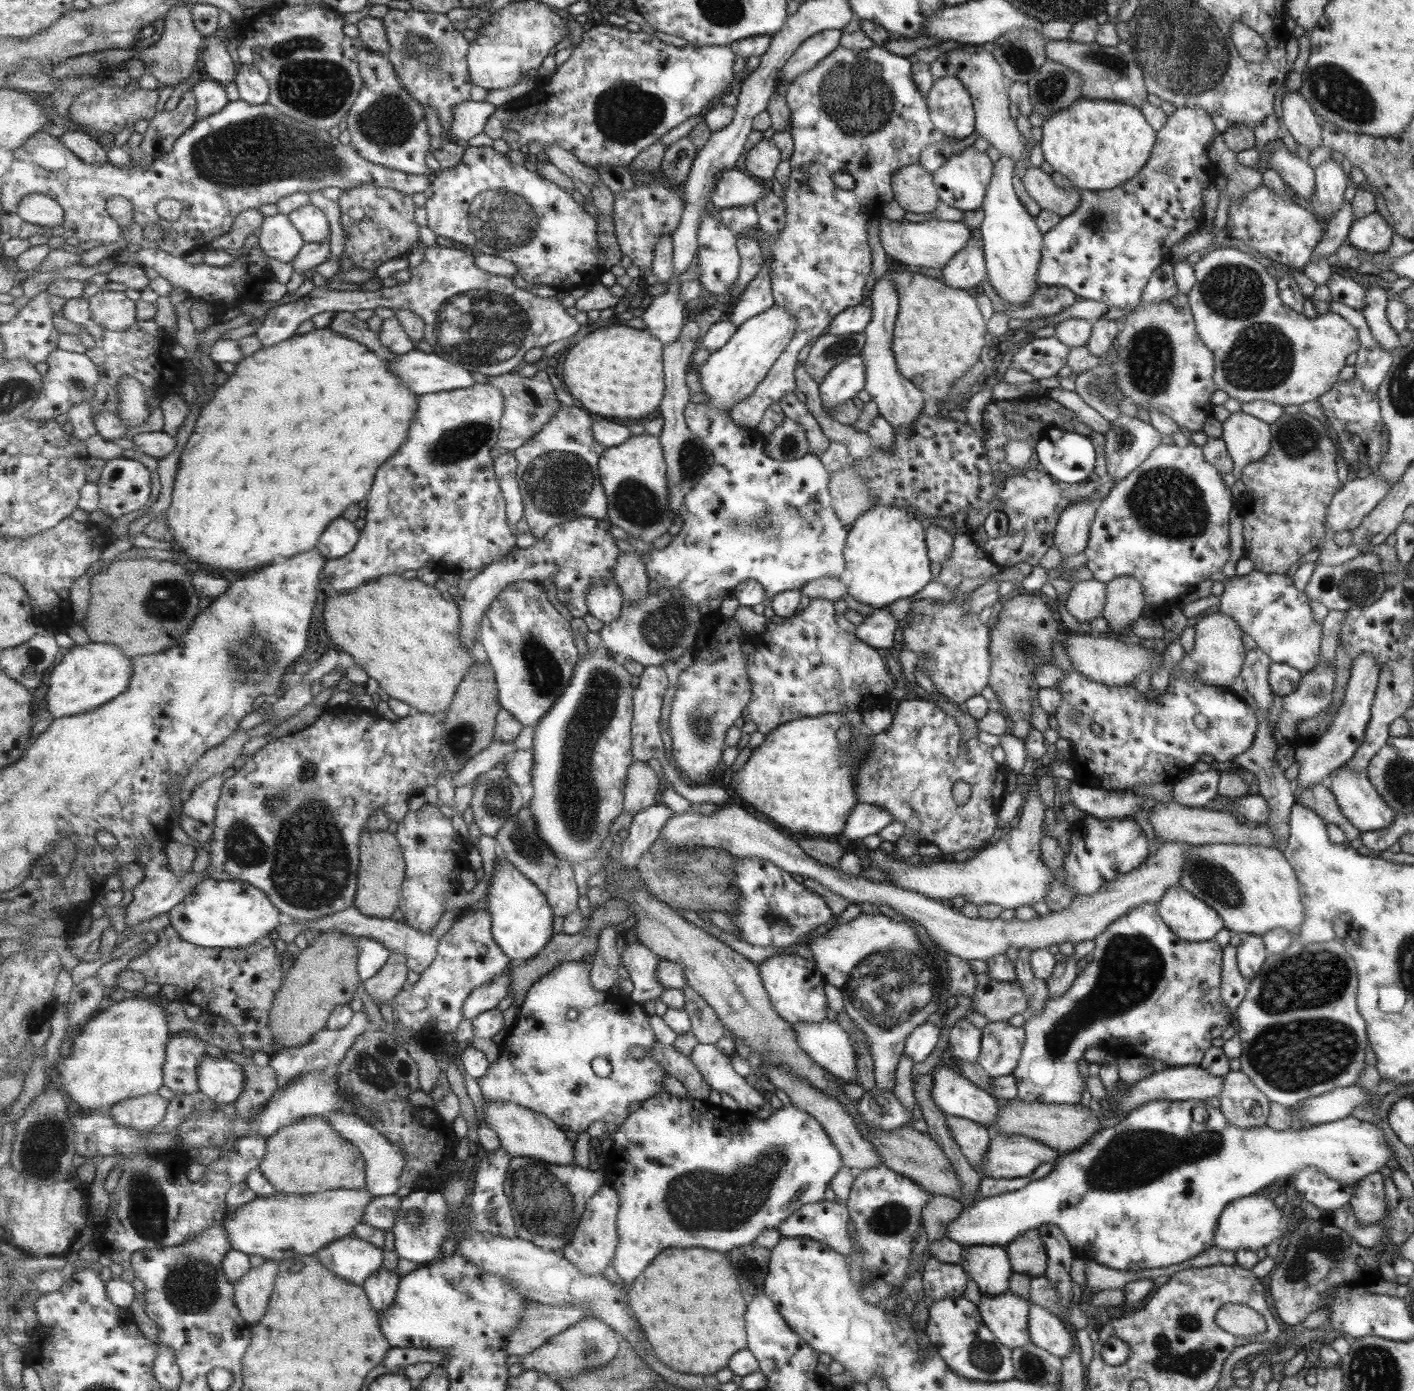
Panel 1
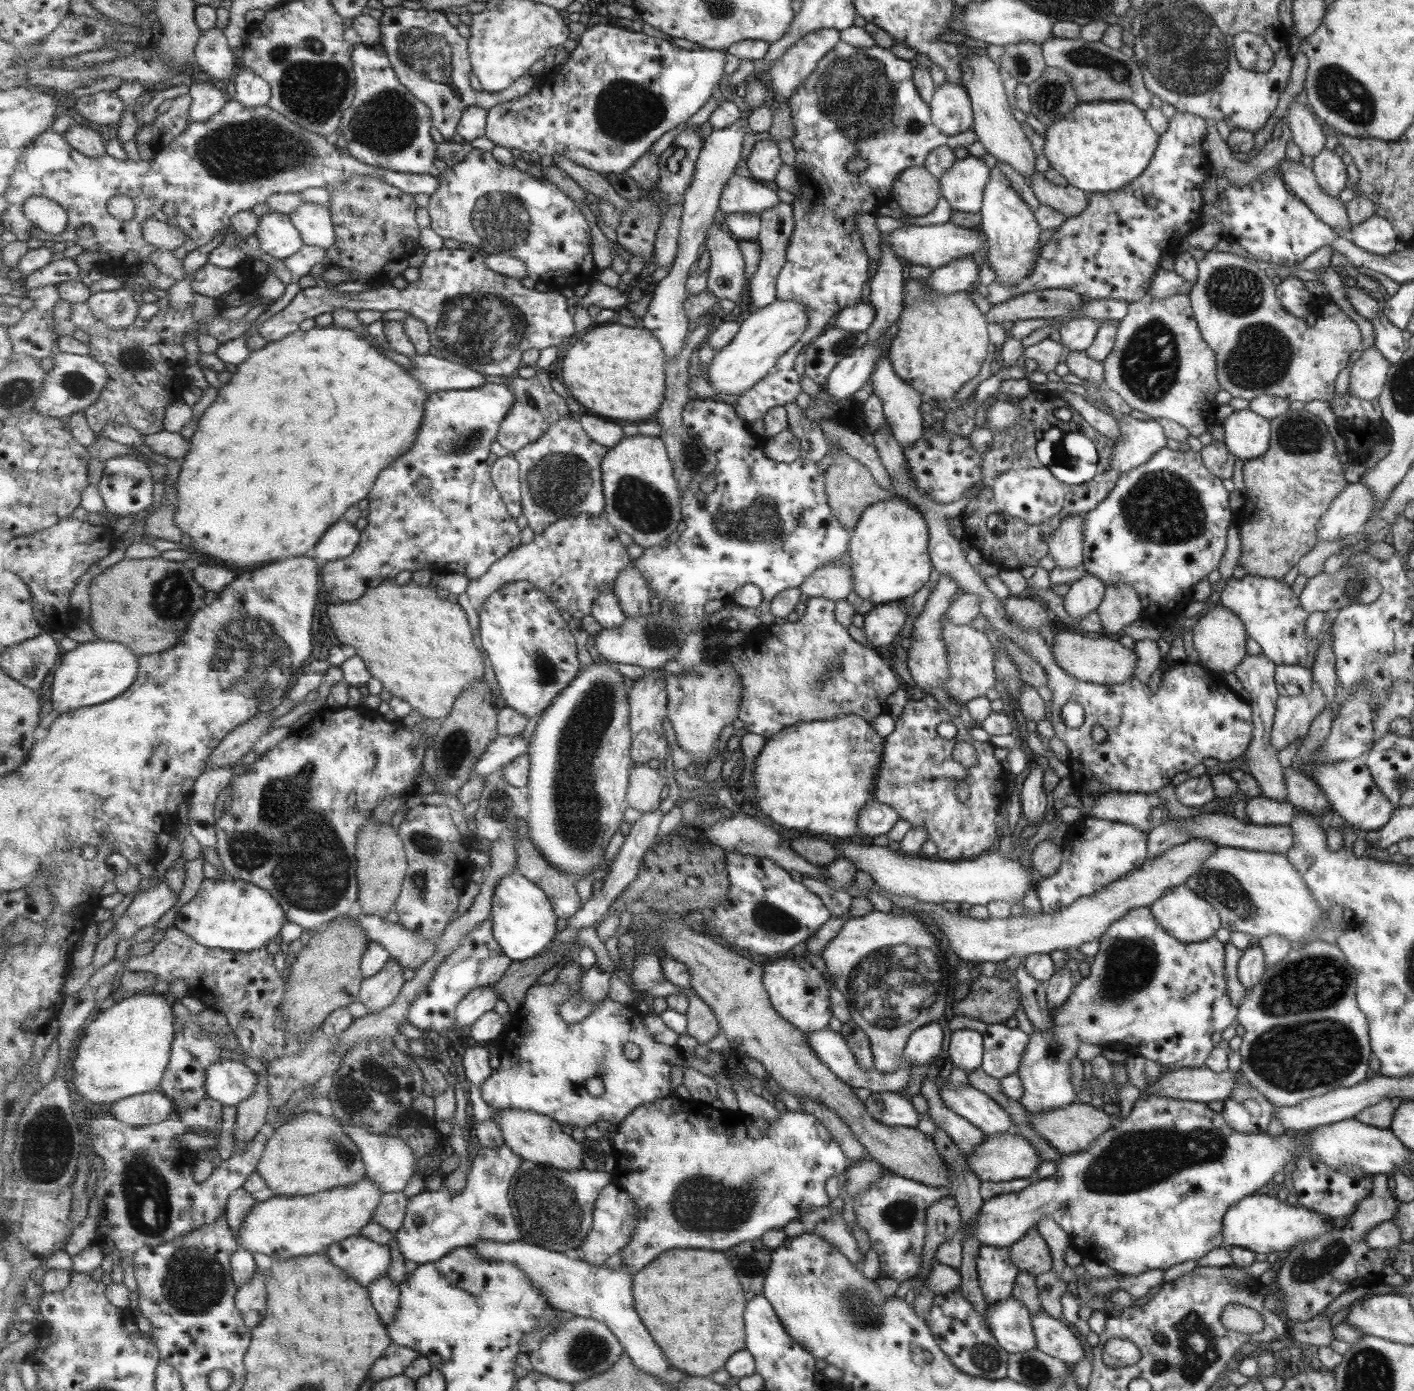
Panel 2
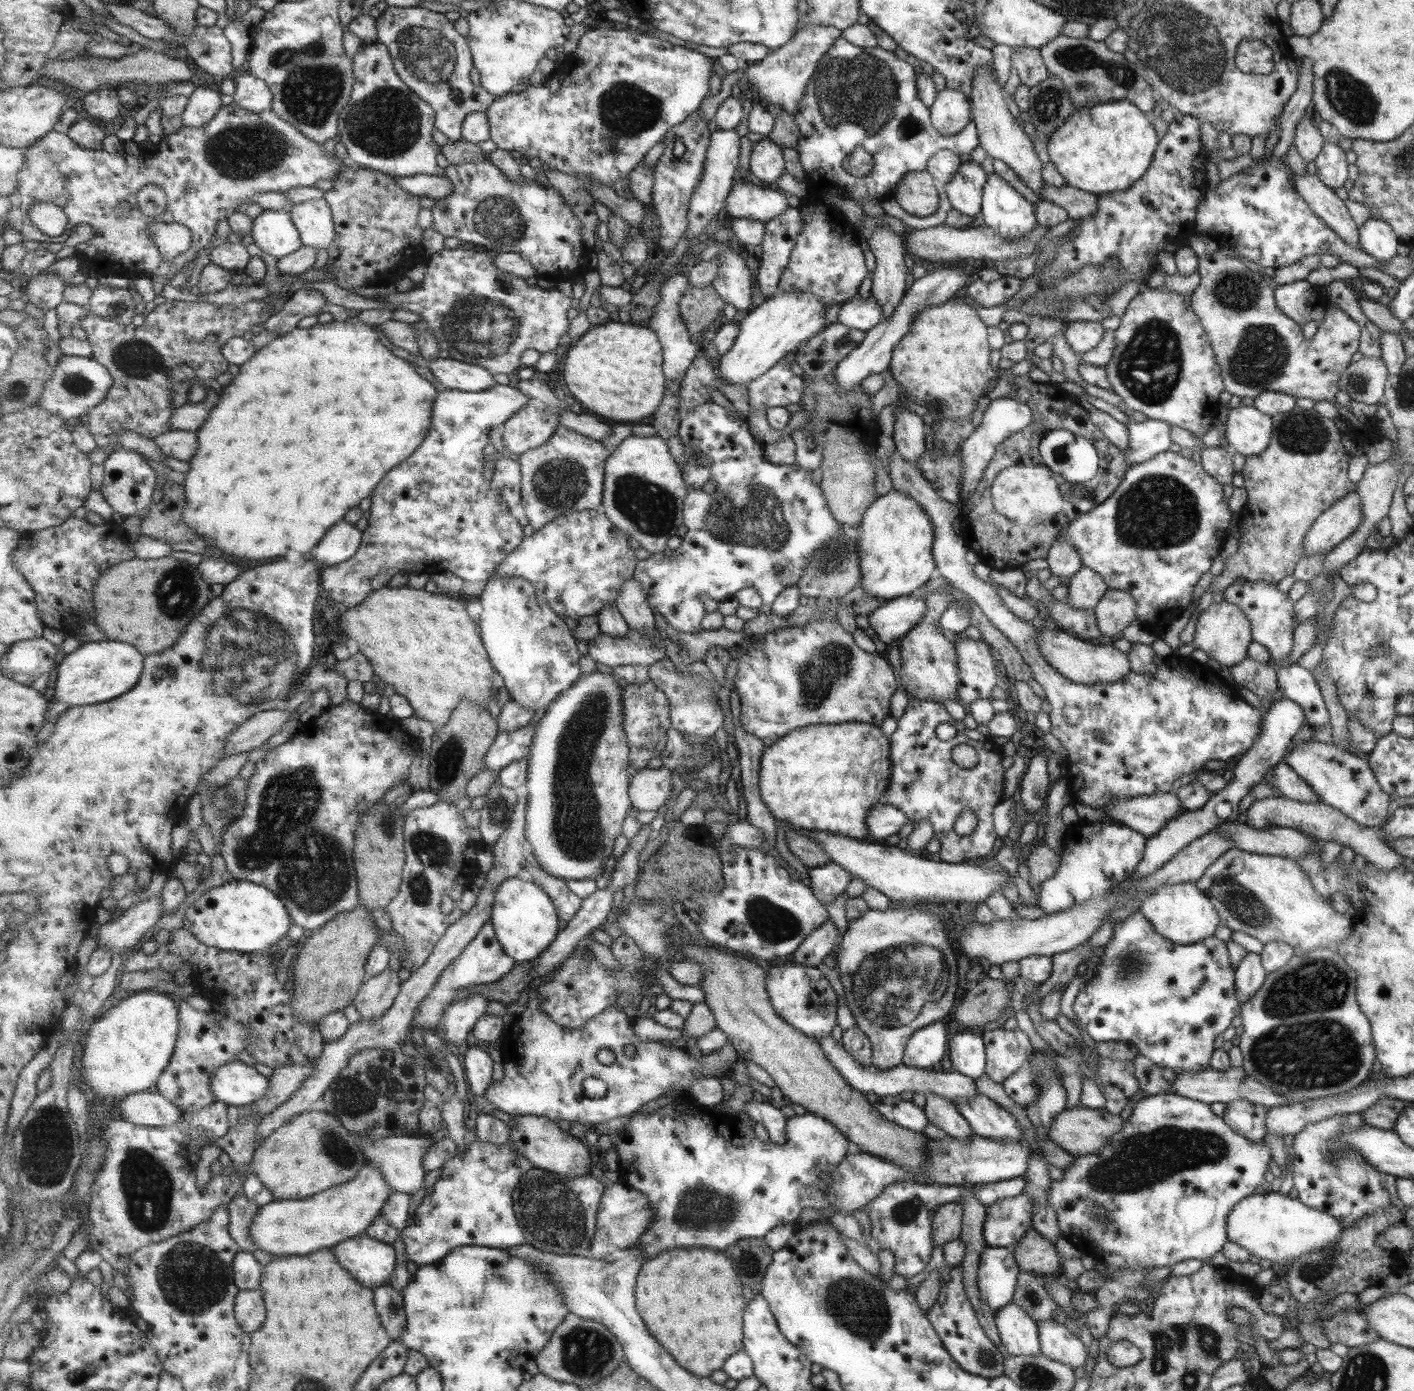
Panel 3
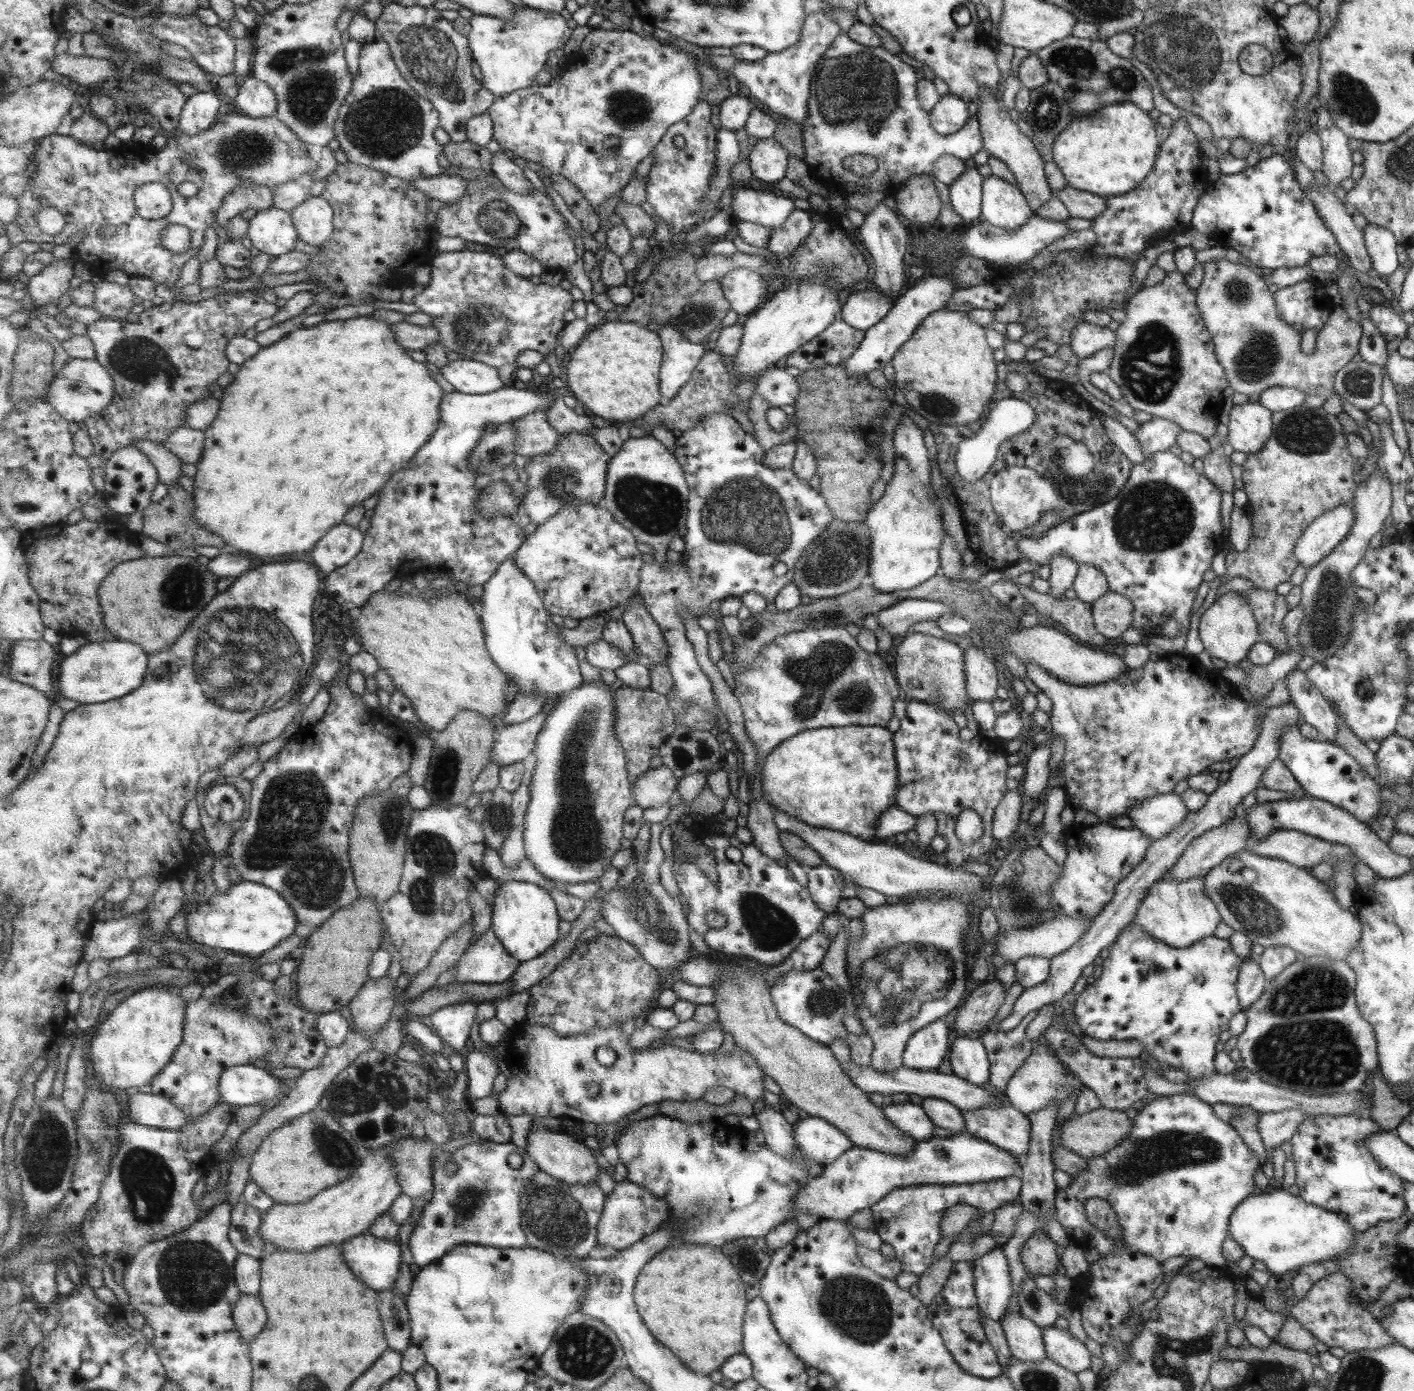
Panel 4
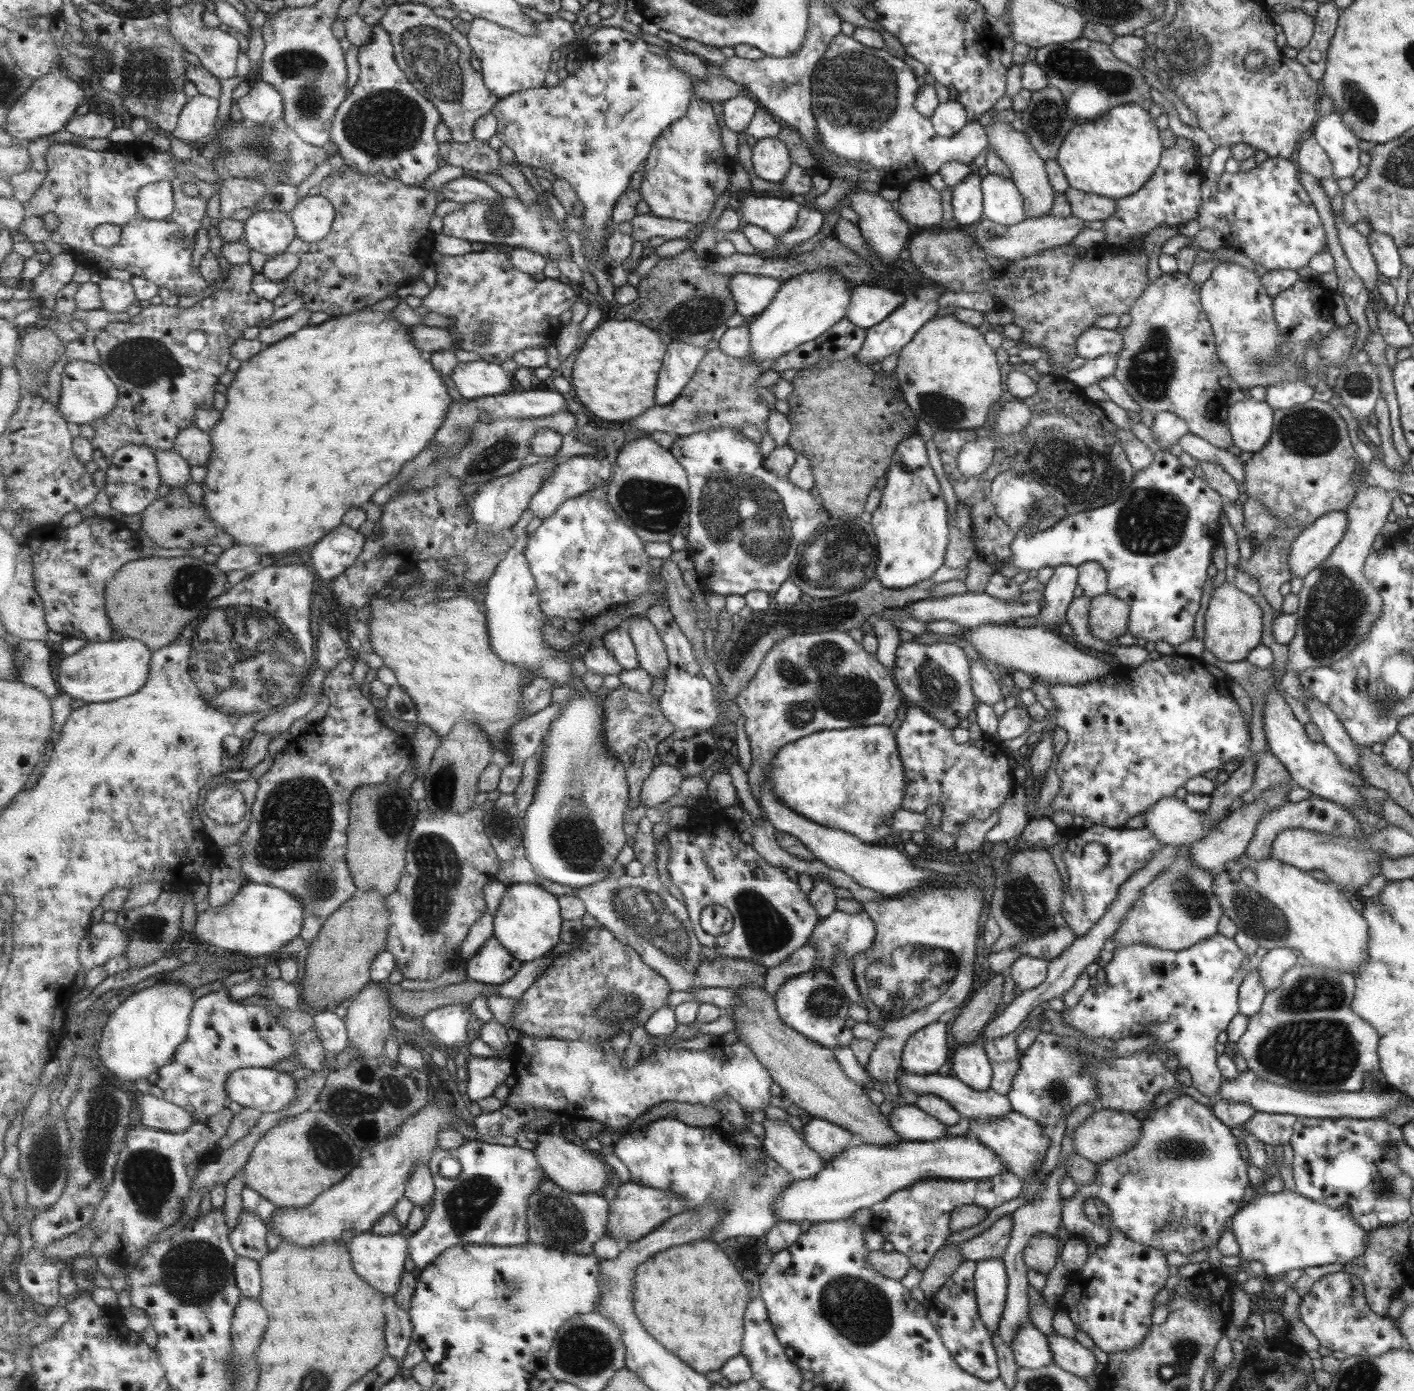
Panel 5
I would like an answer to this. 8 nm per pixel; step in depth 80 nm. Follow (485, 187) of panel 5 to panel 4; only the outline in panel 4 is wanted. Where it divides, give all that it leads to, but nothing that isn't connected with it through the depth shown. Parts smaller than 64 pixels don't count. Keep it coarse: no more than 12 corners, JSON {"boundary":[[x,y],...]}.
{"boundary":[[439,175],[411,182],[447,204],[469,193],[460,176]]}

